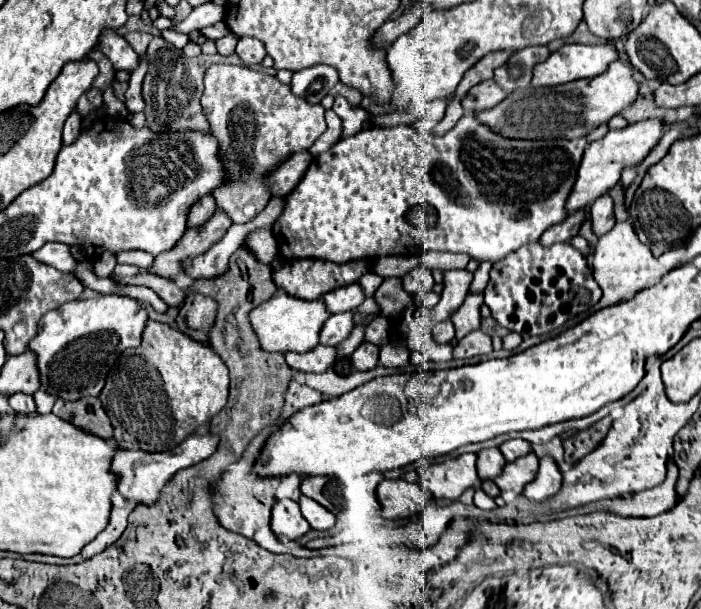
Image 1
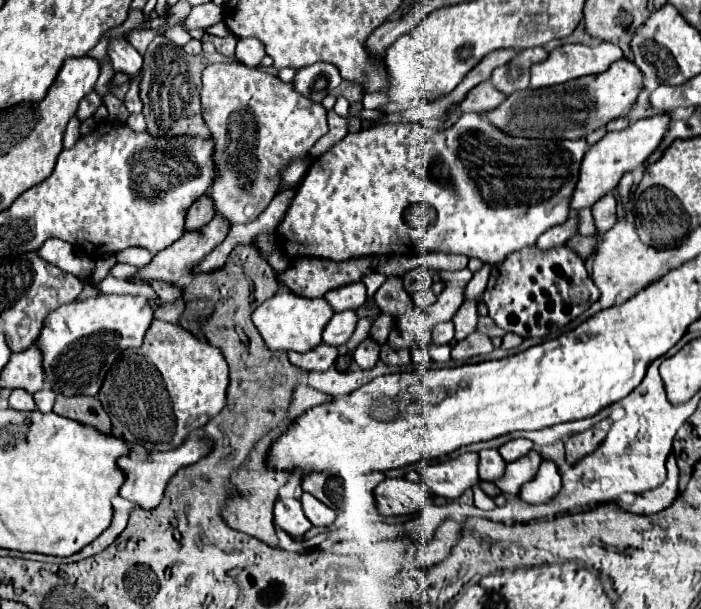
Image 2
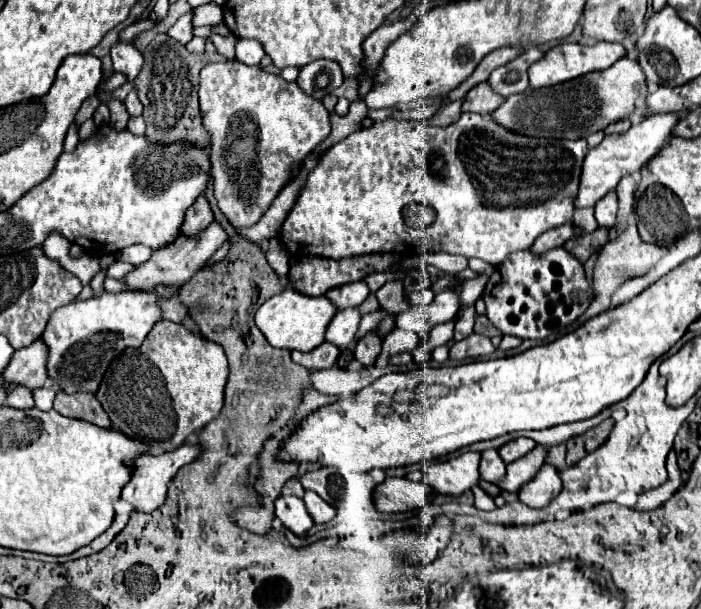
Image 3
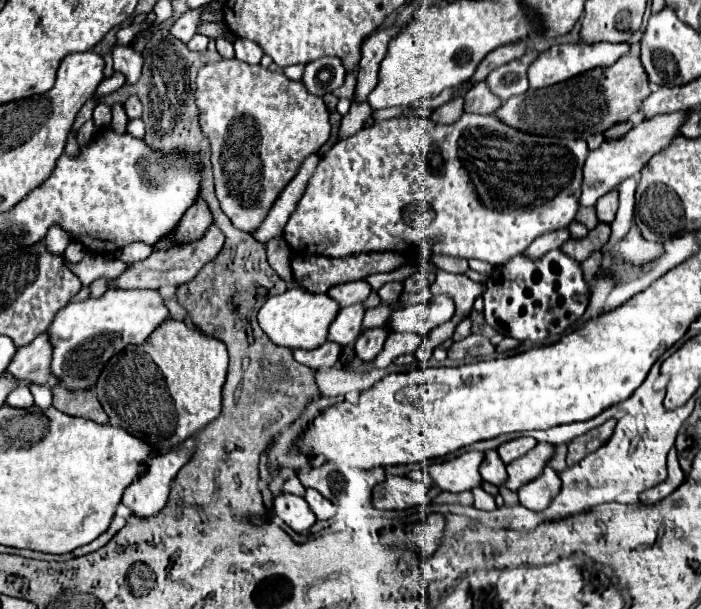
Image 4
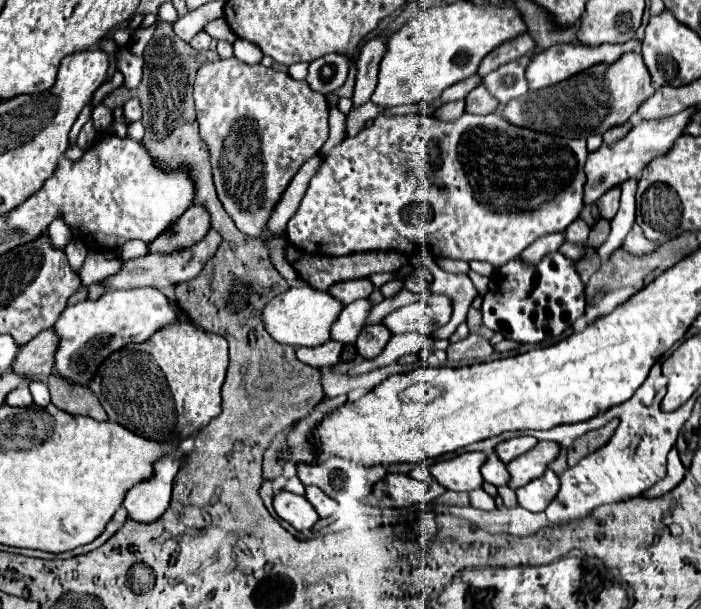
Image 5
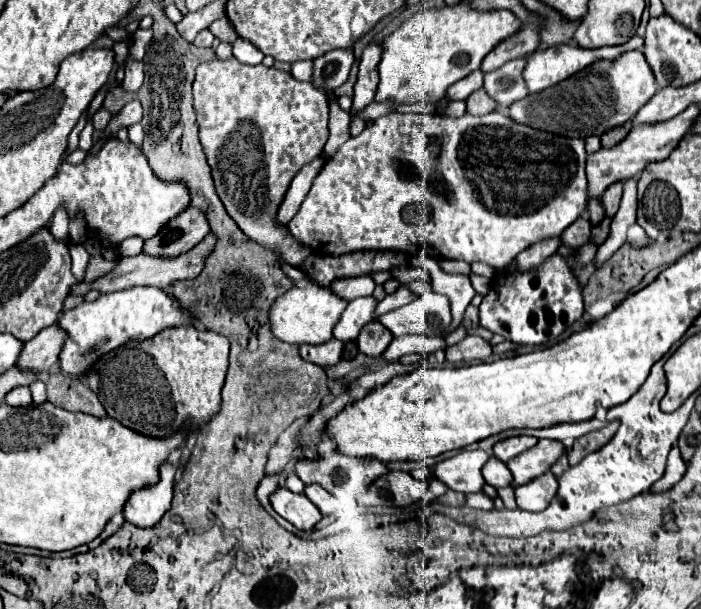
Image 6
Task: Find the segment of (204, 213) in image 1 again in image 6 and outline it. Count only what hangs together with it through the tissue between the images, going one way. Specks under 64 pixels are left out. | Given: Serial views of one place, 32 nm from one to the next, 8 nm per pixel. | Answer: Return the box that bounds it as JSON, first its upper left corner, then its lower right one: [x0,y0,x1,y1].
[144,208,210,256]

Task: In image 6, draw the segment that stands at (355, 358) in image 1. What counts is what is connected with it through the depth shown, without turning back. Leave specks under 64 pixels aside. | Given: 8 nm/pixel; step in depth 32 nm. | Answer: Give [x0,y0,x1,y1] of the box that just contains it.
[358,320,392,356]

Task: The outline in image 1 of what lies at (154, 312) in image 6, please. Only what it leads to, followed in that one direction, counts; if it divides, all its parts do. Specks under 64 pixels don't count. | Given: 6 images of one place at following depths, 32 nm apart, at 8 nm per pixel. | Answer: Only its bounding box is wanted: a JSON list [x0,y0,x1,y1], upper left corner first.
[28,294,148,400]

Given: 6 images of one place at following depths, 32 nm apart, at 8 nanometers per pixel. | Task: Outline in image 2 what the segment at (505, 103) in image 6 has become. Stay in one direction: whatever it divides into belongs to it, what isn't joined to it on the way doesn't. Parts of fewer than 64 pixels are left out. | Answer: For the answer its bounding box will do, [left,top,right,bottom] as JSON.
[490,46,548,96]

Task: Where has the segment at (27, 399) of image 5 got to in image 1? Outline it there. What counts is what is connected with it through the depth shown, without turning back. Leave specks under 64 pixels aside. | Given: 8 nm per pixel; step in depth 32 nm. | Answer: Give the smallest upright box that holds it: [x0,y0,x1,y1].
[10,392,36,414]

